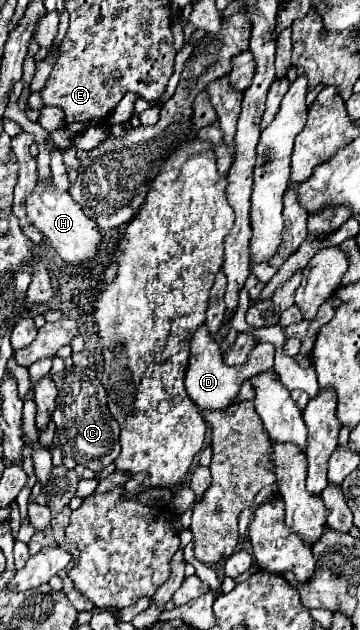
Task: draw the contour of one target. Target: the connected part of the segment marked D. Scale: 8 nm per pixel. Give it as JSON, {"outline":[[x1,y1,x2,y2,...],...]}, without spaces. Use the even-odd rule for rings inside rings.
{"outline":[[201,324,199,330,195,330,193,338,191,338,191,356,189,356,189,366,185,372,185,390,189,394,189,398,199,406,199,408,207,408,207,410,223,410,229,404,233,404,233,400,239,394,241,384,255,376,257,372,263,370,271,370,271,368,261,368,261,360,271,360,273,358,273,344,269,342,261,342,253,348,251,358,245,366,241,368,231,368,227,364,223,364,221,352,219,352,219,344,211,338,211,334,207,332,207,326]]}

